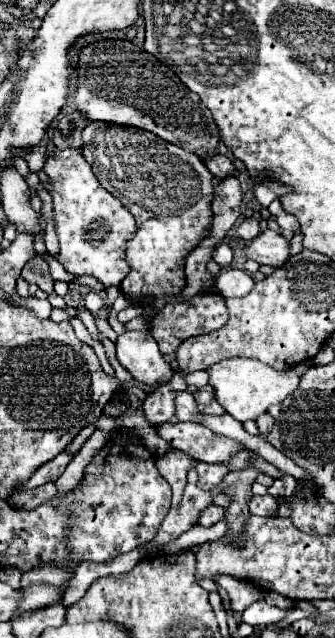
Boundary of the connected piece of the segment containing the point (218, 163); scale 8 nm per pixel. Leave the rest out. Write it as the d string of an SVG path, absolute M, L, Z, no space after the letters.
M214 156L214 158L210 158L210 160L204 160L204 164L210 168L210 172L218 178L218 180L224 180L224 178L228 178L228 176L236 176L236 168L234 168L234 164L226 158L226 156Z

